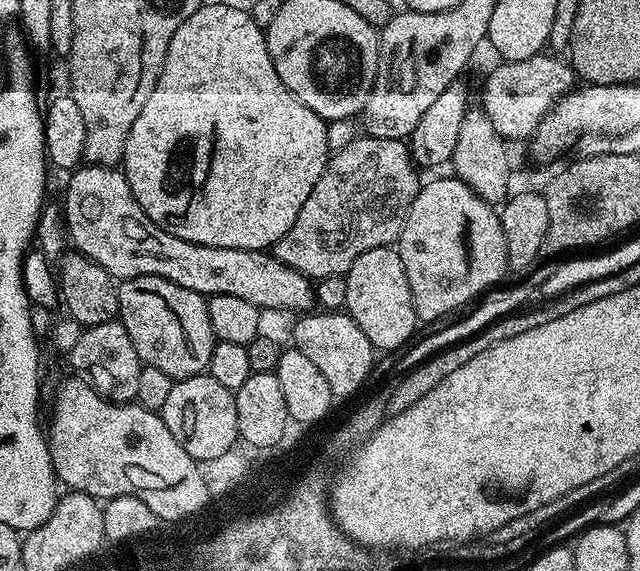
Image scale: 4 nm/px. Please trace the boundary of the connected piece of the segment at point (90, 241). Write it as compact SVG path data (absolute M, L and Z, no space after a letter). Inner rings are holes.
M83 164L69 174L64 216L69 240L77 252L95 261L115 279L163 277L203 295L236 295L259 309L306 311L315 304L311 278L257 249L221 249L180 239L148 219L136 203L121 168Z

